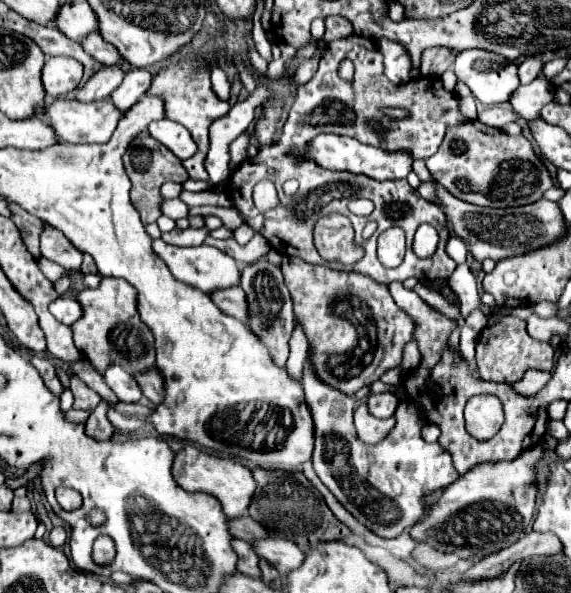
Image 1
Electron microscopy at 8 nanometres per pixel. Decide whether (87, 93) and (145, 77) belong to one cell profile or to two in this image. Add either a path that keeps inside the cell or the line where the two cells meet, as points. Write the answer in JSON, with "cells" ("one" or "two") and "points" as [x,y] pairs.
{"cells":"two","points":[[109,99],[109,96],[112,95],[112,93],[116,91],[116,89],[121,85],[121,82],[125,77],[127,68]]}

